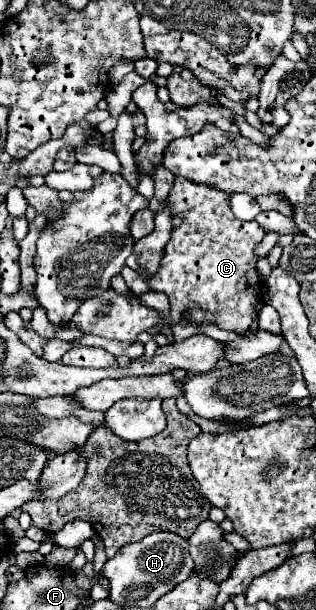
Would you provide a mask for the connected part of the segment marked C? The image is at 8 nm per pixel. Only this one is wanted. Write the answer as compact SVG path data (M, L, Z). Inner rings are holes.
M181 176L175 178L175 186L169 194L169 202L173 204L173 214L183 218L183 224L173 228L171 240L163 250L163 258L159 262L159 270L147 276L143 270L137 274L151 286L151 290L163 292L169 298L169 330L177 324L215 324L223 330L233 330L243 334L249 330L253 318L257 316L257 308L263 304L263 278L257 272L257 254L255 248L261 242L261 226L257 222L241 222L233 218L227 206L227 192L217 188L209 188L203 184L193 184Z

